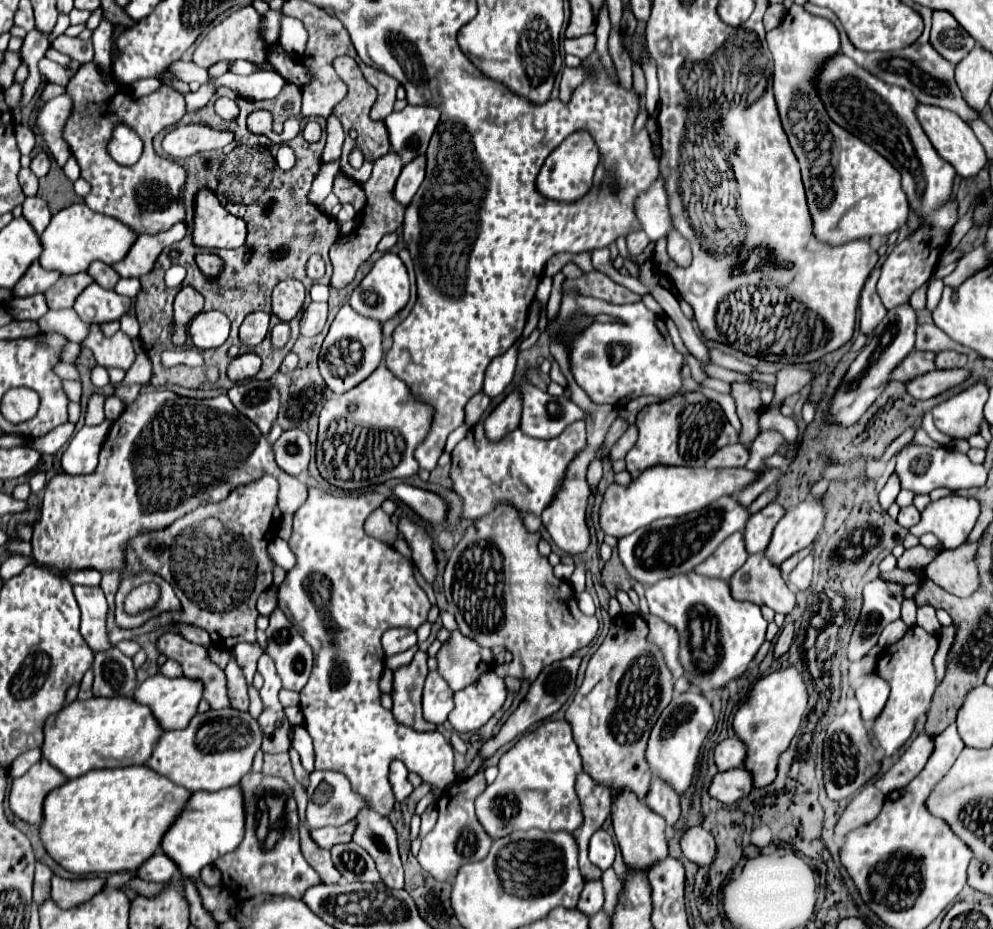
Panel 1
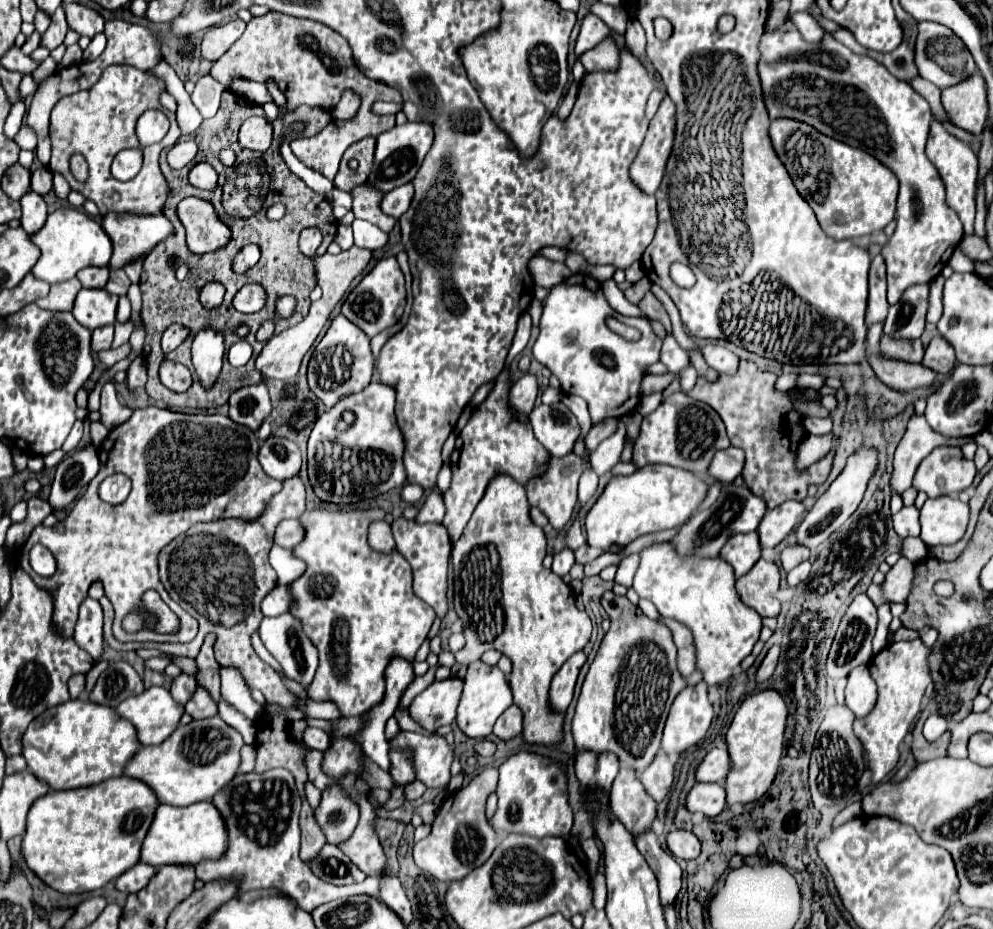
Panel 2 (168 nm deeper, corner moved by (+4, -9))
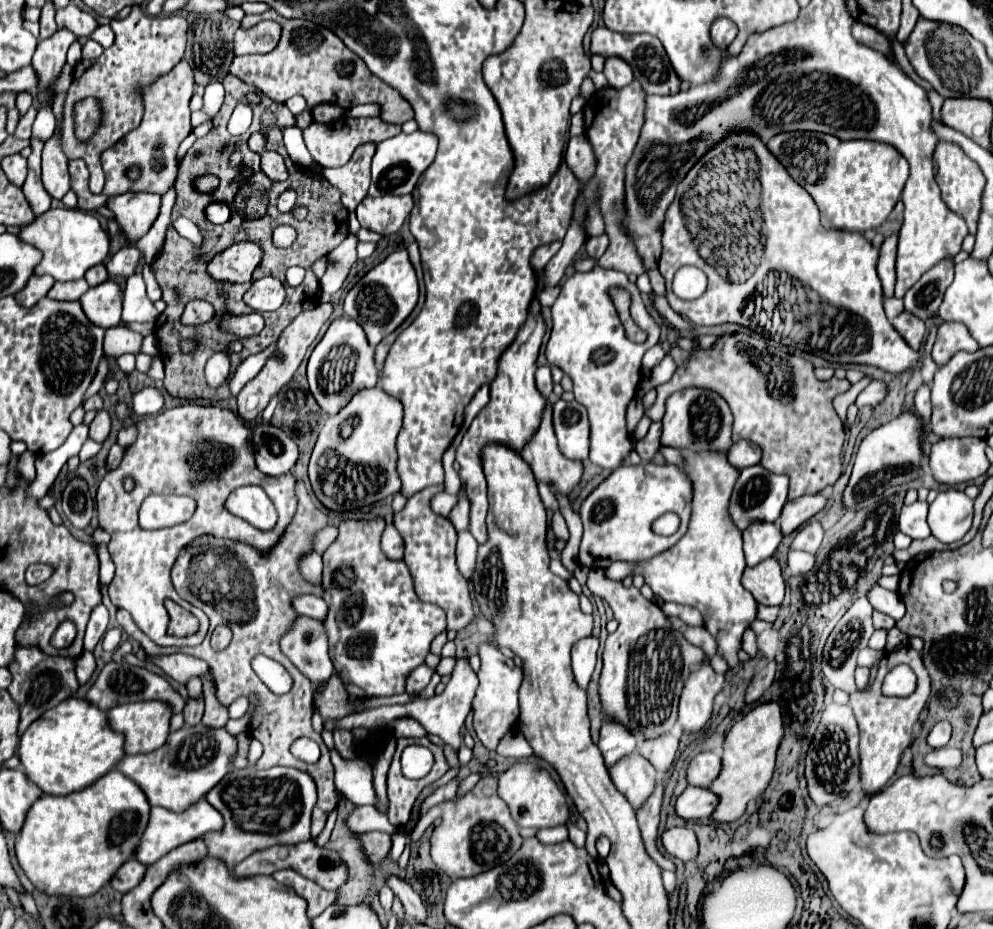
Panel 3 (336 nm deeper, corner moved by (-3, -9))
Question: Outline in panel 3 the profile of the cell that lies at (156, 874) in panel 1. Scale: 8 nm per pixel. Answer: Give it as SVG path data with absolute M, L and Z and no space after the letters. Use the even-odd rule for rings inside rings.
M126 860L114 874L114 878L110 880L110 886L118 892L130 892L130 888L134 888L134 884L138 884L138 880L142 880L142 872L146 872L146 866L140 864L138 860Z

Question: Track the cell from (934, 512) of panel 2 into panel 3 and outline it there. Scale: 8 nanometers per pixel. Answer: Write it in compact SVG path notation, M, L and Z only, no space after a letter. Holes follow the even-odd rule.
M944 490L936 496L928 510L928 526L932 534L950 544L960 540L972 524L972 500L960 490Z

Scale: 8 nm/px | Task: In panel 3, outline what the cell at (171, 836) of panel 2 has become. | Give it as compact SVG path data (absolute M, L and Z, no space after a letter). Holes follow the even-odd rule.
M204 798L194 802L184 812L170 812L166 808L152 808L148 826L142 834L140 844L134 850L134 858L142 864L154 864L154 860L158 860L158 856L164 856L166 852L170 852L170 848L176 848L178 844L186 844L186 840L196 840L198 836L204 836L210 830L220 830L222 824L224 824L222 816Z

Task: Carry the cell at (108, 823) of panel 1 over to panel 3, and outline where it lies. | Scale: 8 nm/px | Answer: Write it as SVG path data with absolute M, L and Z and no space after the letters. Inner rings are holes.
M110 770L98 782L68 796L40 796L26 812L24 826L16 838L16 858L28 880L42 892L52 896L90 896L110 882L122 862L134 856L134 848L148 824L150 804L144 792L122 772Z

